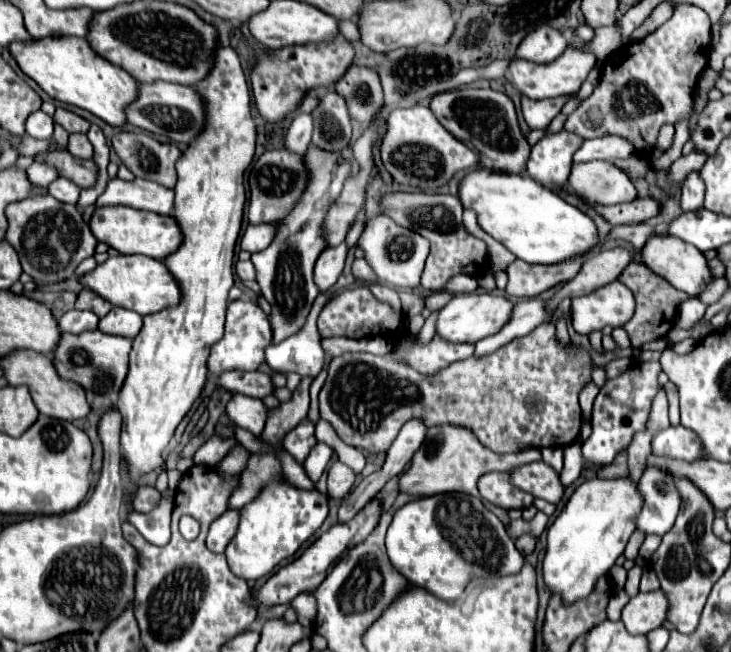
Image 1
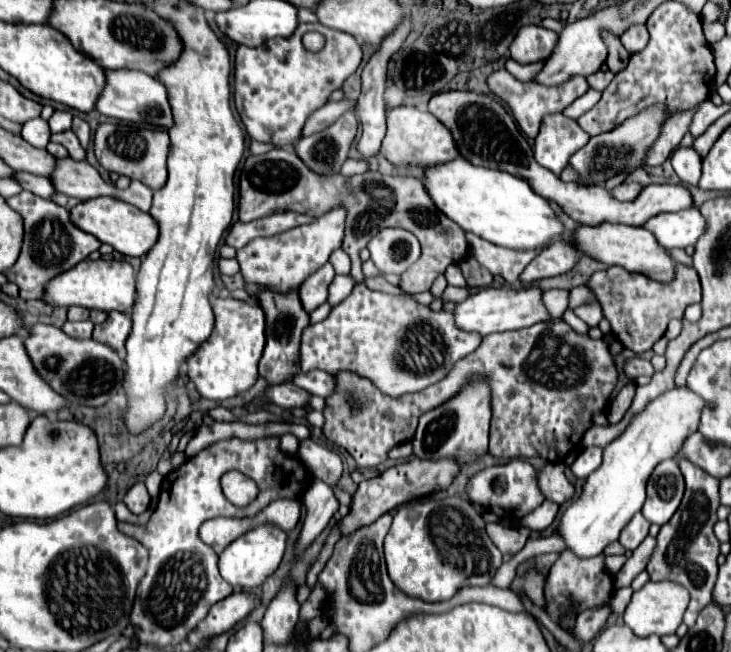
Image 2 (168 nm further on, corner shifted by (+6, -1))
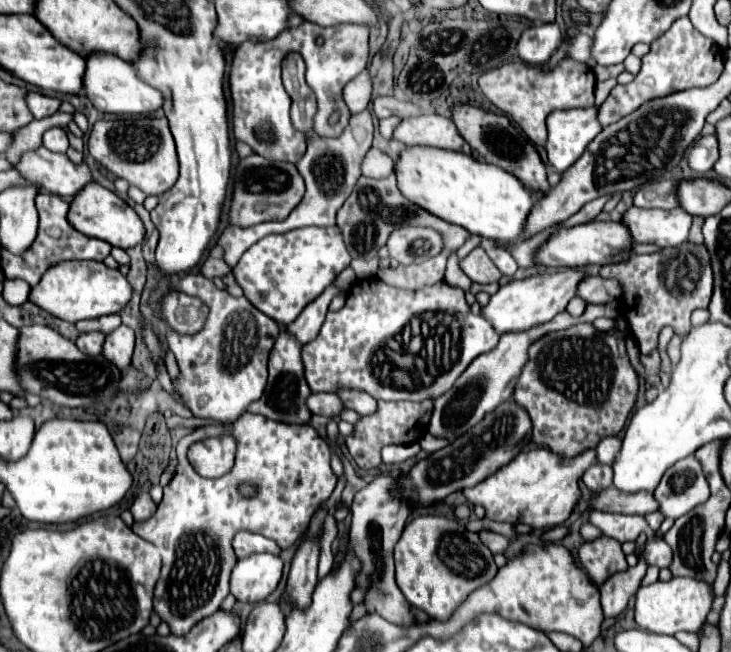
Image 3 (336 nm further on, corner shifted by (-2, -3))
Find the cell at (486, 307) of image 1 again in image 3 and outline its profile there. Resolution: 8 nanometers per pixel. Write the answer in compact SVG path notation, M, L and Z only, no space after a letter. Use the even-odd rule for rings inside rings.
M566 270L554 274L536 274L522 280L510 280L504 284L486 306L482 306L482 316L494 326L498 334L506 332L526 332L538 324L550 322L556 314L566 310L566 304L574 298L574 288L586 274L582 270Z

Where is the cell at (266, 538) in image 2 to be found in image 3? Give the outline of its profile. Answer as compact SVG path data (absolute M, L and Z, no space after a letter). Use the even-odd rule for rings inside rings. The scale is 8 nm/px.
M250 554L240 558L230 576L230 592L240 602L266 600L282 578L284 562L274 554Z

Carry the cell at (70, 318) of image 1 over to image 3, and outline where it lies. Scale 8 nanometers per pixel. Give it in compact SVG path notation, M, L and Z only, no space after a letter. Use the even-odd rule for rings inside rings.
M82 332L76 340L76 346L86 354L100 354L102 352L102 332Z

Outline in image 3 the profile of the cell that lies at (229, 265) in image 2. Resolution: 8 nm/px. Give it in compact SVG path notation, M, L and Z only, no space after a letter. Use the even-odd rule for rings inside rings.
M208 258L202 264L202 274L206 278L224 278L226 274L230 274L232 268L224 262L224 260L216 260L216 258Z

